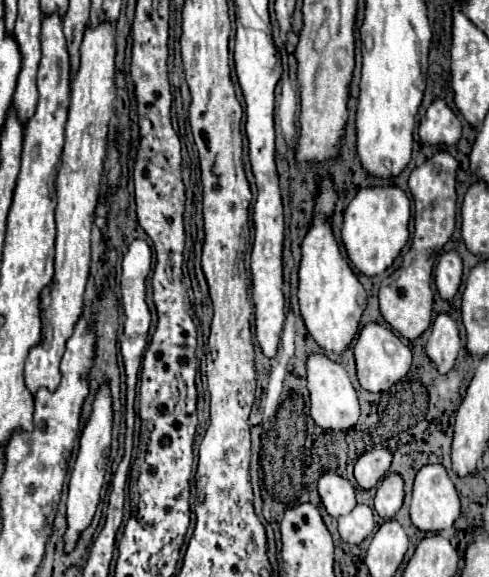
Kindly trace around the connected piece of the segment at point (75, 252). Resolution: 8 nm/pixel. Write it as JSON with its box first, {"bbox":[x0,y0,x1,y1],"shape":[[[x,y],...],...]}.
{"bbox":[26,23,114,395],"shape":[[[102,23],[96,29],[86,29],[84,41],[80,45],[80,71],[72,81],[72,101],[68,109],[68,123],[66,123],[66,143],[62,153],[62,167],[56,177],[56,273],[52,283],[42,291],[42,341],[38,347],[30,351],[30,357],[26,359],[26,387],[34,395],[40,387],[46,387],[48,391],[56,391],[62,373],[60,373],[60,361],[66,351],[66,341],[74,333],[74,325],[78,323],[82,311],[84,311],[84,291],[90,275],[90,233],[94,225],[94,209],[98,203],[98,191],[104,171],[104,159],[106,159],[106,137],[108,137],[108,123],[114,115],[114,25]]]}

